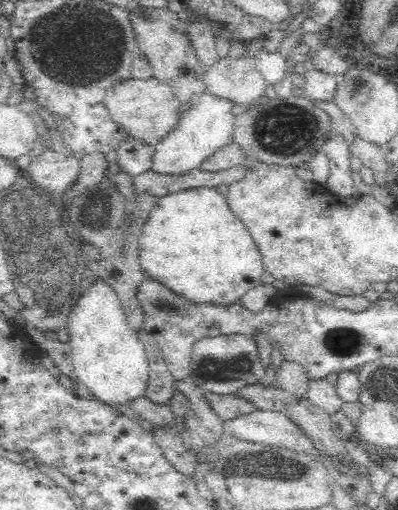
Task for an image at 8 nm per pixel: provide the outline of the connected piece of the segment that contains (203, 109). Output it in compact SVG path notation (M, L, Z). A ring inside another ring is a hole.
M202 94L188 108L183 109L176 126L158 140L154 146L152 172L161 175L186 176L194 169L200 169L206 160L221 146L228 144L232 136L233 115L230 102L218 100L210 94Z

